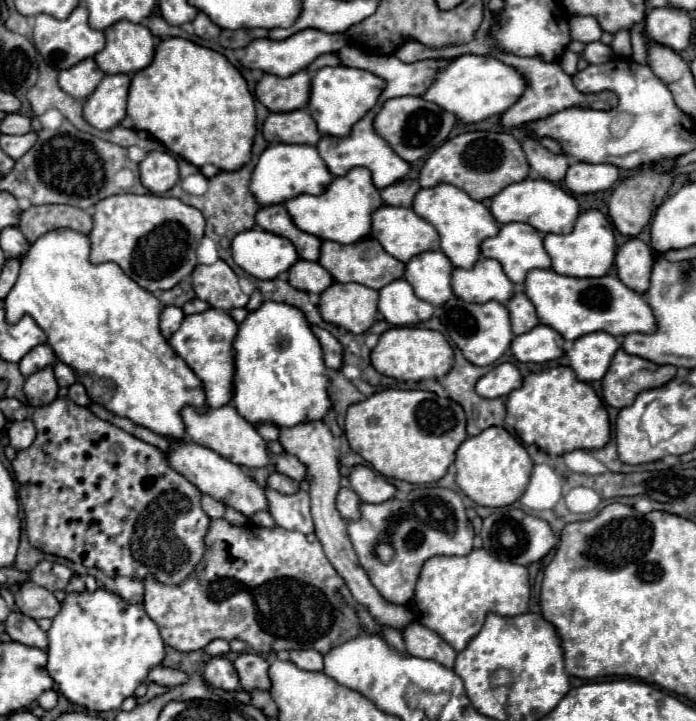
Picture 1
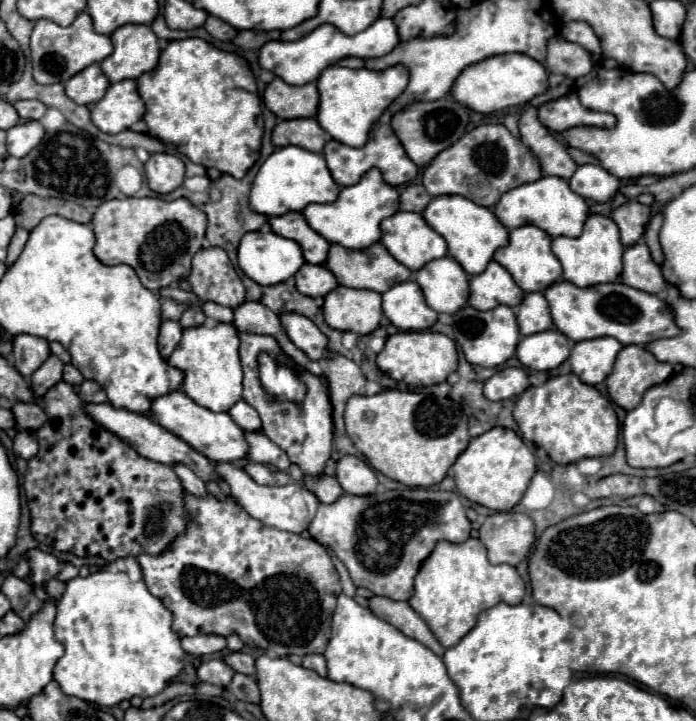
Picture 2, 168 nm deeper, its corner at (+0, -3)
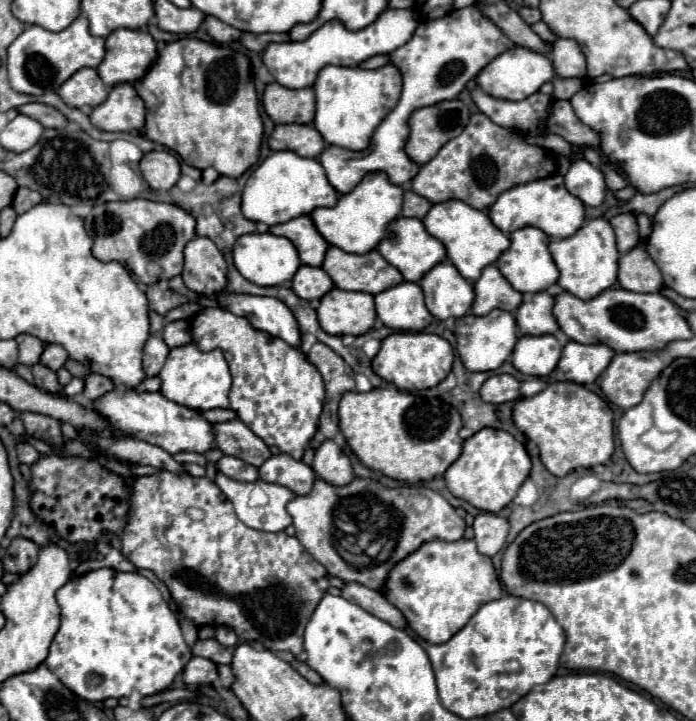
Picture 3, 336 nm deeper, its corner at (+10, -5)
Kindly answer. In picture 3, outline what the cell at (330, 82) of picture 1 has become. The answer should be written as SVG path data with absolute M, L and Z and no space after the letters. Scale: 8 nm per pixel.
M385 64L377 70L325 66L315 84L315 128L327 144L341 146L347 150L365 150L377 124L393 110L401 94L401 74L393 64Z

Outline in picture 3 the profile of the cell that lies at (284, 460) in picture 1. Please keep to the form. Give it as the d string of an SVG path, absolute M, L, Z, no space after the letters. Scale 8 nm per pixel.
M241 420L215 424L213 428L217 438L217 448L223 454L235 456L257 468L271 456L271 450L267 448L267 444L259 436L255 436Z

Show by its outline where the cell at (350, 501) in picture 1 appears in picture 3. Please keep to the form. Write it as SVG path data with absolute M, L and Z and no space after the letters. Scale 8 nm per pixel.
M287 454L271 456L259 468L259 476L261 476L263 482L275 482L275 484L287 486L297 496L309 494L313 490L315 480L317 480L311 466L307 466L303 462L297 462L297 460L289 458Z

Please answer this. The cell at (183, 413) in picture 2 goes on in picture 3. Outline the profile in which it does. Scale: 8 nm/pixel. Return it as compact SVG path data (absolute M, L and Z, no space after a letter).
M111 390L95 402L95 410L103 414L121 432L137 440L145 440L149 444L161 446L169 454L177 454L177 452L205 454L211 448L215 448L213 424L199 410L171 402L161 392Z

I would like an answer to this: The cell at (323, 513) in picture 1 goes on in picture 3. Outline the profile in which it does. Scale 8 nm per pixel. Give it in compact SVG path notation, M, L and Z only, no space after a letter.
M205 308L201 310L193 320L193 342L205 352L207 348L221 348L225 354L225 360L229 364L233 386L229 392L231 410L237 412L239 420L249 426L267 446L277 446L283 454L289 454L293 460L301 460L305 450L309 448L311 438L317 432L317 422L325 404L325 388L321 374L317 368L303 358L303 354L283 342L281 338L275 338L271 334L265 334L261 330L255 330L245 318L235 316L223 308Z

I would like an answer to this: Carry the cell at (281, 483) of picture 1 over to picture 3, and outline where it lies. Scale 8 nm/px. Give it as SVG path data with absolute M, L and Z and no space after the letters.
M223 456L217 462L217 468L225 476L229 476L233 480L239 480L239 482L255 482L255 480L259 480L259 470L255 466L243 462L239 458L233 458L233 456Z

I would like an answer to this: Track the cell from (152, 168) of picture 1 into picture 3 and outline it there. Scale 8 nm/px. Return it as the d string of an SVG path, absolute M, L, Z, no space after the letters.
M147 152L141 162L139 170L145 178L145 182L153 190L171 190L171 186L177 184L181 172L179 172L179 160L171 152Z

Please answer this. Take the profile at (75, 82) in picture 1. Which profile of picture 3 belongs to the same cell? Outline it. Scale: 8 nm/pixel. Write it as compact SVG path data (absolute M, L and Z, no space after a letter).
M87 68L87 70L75 72L67 82L63 82L57 94L67 106L73 106L73 108L99 106L107 98L107 88L101 82L99 74Z

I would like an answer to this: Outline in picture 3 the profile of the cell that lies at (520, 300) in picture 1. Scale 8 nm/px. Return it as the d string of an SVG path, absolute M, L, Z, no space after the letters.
M547 292L525 294L521 306L515 310L517 326L521 334L541 336L541 334L555 334L559 330L553 314L553 296Z

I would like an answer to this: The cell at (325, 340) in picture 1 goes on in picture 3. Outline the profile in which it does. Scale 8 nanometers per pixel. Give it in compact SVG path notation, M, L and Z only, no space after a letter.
M229 294L219 300L235 316L243 316L253 328L263 330L271 336L285 340L289 346L301 346L301 330L293 312L277 298L249 296L249 294Z

